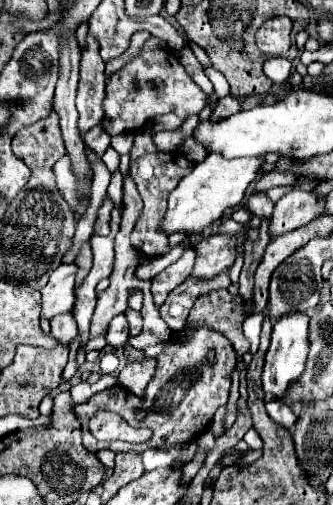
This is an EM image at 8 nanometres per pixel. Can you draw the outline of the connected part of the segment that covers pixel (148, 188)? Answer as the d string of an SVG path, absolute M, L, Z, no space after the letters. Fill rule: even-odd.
M170 152L170 154L144 154L142 158L130 162L130 174L138 186L138 192L144 200L144 208L142 214L136 222L136 228L132 232L132 246L142 252L144 256L162 256L166 254L166 246L168 246L168 238L164 234L160 234L160 222L164 218L166 212L166 200L170 190L194 168L194 164L190 160L186 160L184 154L180 152Z

